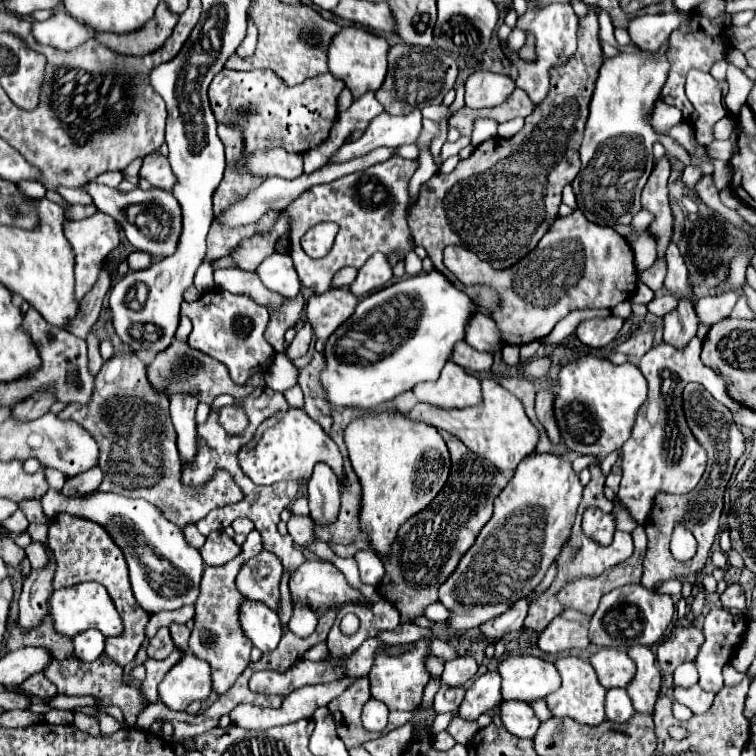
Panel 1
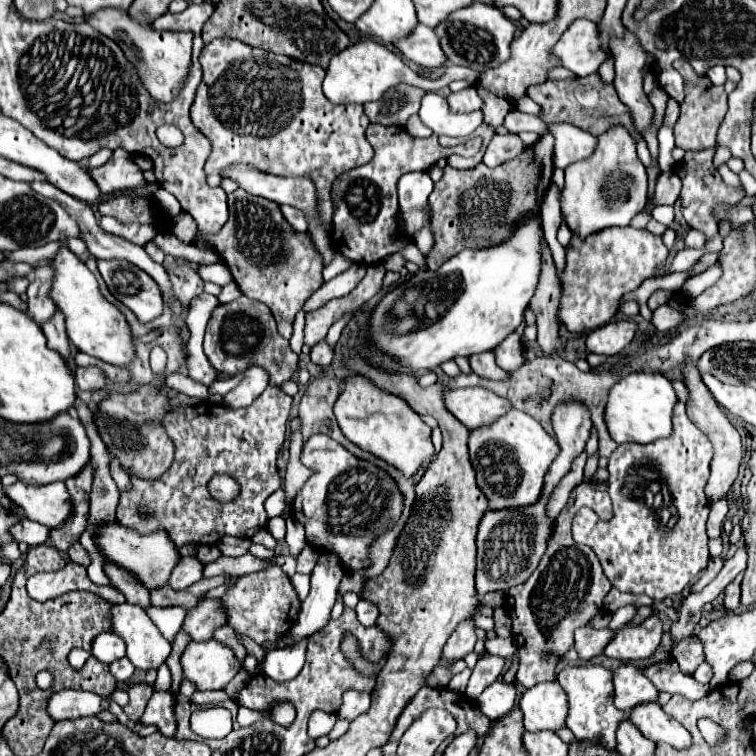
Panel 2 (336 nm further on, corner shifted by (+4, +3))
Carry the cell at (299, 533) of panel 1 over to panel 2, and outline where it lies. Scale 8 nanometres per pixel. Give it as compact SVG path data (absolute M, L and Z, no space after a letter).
M307 545L307 547L301 551L301 555L297 557L297 573L311 575L313 567L317 565L317 559L319 559L319 551Z

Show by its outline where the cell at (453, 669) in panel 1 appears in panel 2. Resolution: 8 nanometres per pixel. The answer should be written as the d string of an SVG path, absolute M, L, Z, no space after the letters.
M473 619L461 621L461 623L457 625L457 629L453 631L453 635L449 637L447 645L445 645L443 659L445 659L445 661L449 661L449 659L463 659L467 653L473 651L475 641L477 641L475 621L473 621Z

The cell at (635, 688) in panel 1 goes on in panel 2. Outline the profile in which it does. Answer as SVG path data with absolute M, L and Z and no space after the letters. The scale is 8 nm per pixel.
M657 703L637 705L629 713L629 719L653 743L667 743L679 751L691 747L689 731L679 721L669 717Z

